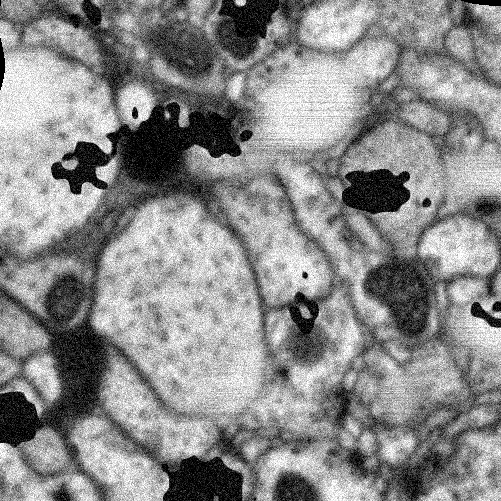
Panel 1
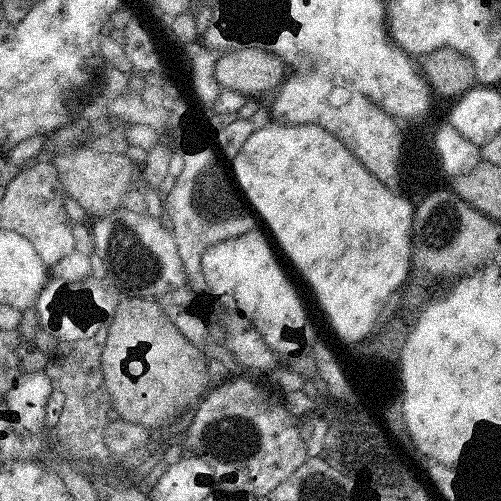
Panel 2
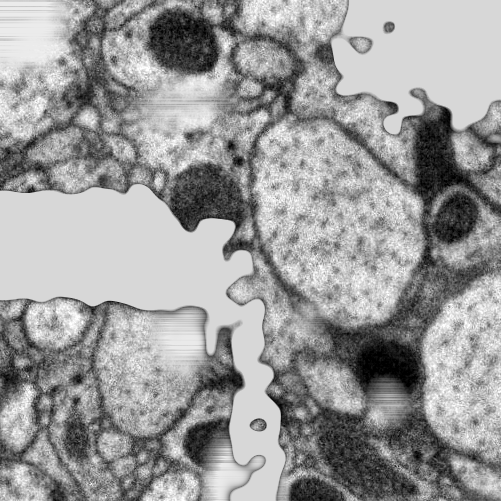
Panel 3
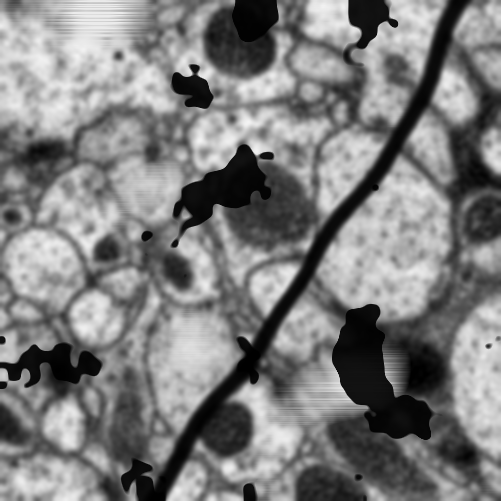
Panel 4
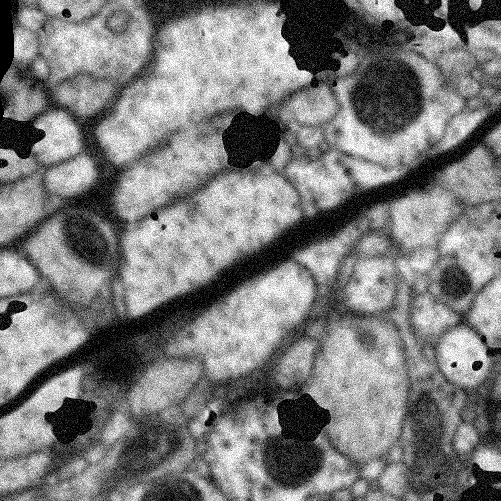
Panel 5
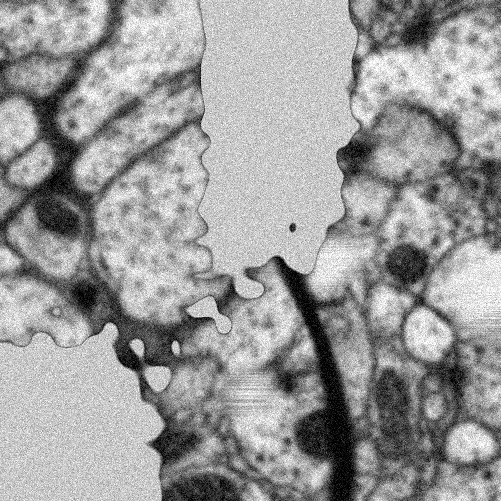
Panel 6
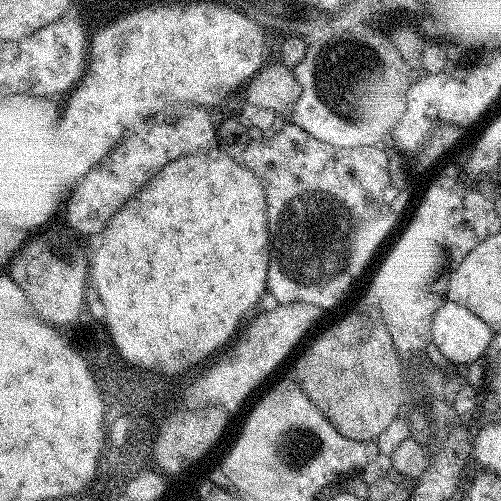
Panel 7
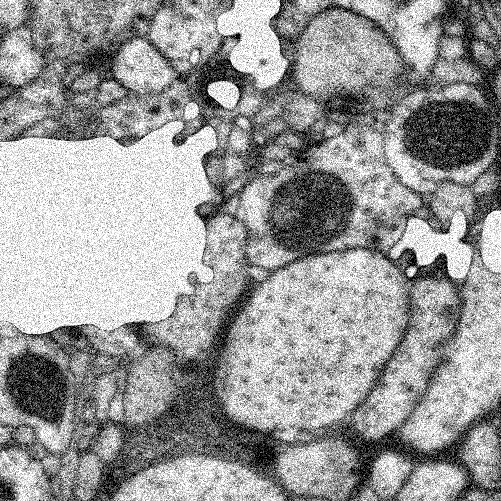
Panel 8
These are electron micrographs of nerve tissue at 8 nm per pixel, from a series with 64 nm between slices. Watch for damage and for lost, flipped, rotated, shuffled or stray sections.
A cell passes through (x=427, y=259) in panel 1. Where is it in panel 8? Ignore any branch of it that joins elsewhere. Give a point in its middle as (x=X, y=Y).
(x=141, y=70)

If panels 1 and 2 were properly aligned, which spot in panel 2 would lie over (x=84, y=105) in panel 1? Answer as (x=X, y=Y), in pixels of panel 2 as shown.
(x=439, y=422)

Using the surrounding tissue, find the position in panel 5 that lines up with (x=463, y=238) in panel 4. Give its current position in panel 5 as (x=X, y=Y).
(x=109, y=265)

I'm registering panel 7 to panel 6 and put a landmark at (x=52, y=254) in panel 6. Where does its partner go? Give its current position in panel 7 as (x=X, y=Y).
(x=53, y=293)

